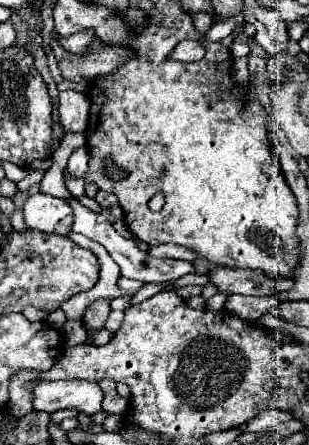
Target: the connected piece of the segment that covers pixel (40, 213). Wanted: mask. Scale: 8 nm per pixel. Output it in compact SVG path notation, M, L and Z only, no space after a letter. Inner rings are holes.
M37 192L27 198L23 206L23 216L25 216L27 228L47 232L47 234L67 236L73 226L71 206L43 192Z

